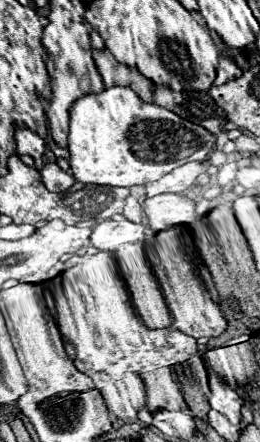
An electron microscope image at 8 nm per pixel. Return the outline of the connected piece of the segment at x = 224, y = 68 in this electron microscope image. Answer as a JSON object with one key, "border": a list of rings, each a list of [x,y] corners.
{"border":[[[219,58],[219,66],[217,66],[217,78],[213,84],[225,84],[233,78],[239,78],[243,72],[239,70],[239,66],[231,58]]]}

